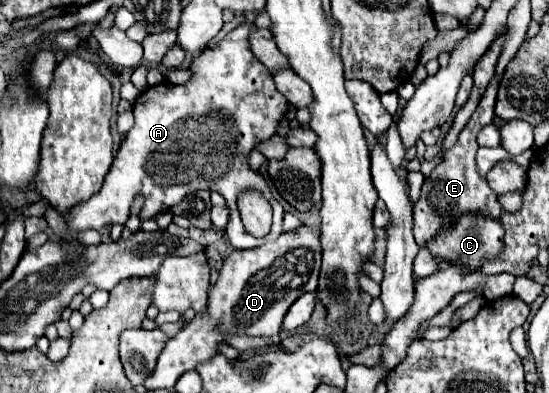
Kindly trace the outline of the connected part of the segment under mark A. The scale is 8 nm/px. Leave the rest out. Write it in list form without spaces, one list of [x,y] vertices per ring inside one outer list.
[[[241,24],[235,30],[231,30],[215,48],[207,48],[203,50],[193,62],[191,62],[191,78],[187,84],[183,86],[173,86],[169,82],[163,82],[159,86],[151,86],[149,90],[145,90],[133,104],[133,112],[135,112],[135,126],[129,130],[129,134],[125,136],[125,140],[121,142],[115,162],[109,170],[109,174],[105,176],[105,182],[101,186],[101,190],[97,194],[93,194],[89,200],[85,200],[83,204],[75,206],[69,214],[67,214],[67,224],[71,232],[79,232],[79,230],[101,230],[107,224],[125,224],[129,214],[131,214],[131,206],[135,196],[145,196],[145,204],[139,212],[141,220],[151,220],[155,218],[159,212],[167,212],[171,210],[171,206],[179,204],[187,194],[193,194],[197,190],[211,190],[211,192],[219,192],[229,206],[229,224],[225,228],[227,238],[231,242],[231,246],[235,250],[249,250],[249,248],[257,248],[261,246],[265,240],[251,236],[245,228],[243,222],[239,218],[239,210],[237,210],[237,194],[243,192],[245,188],[255,188],[259,192],[263,192],[263,196],[267,196],[267,200],[273,206],[273,228],[271,228],[271,236],[279,236],[281,234],[281,226],[283,226],[283,206],[273,198],[267,182],[263,180],[263,176],[255,170],[249,168],[247,156],[249,152],[255,148],[255,142],[265,142],[269,140],[275,132],[277,132],[277,124],[281,122],[281,118],[285,116],[289,102],[287,98],[275,88],[273,76],[271,72],[251,54],[249,48],[249,34],[255,30],[255,24]]]

